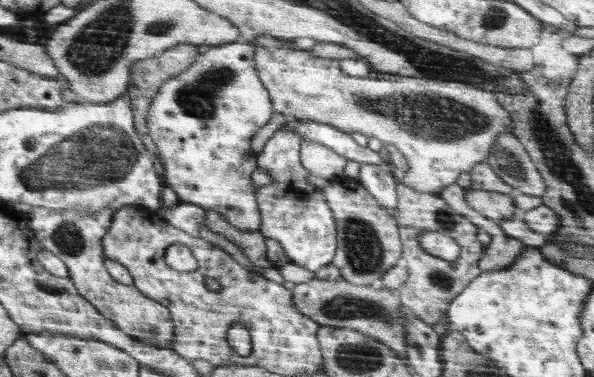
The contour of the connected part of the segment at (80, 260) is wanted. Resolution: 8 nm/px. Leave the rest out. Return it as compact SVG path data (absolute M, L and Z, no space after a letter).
M35 205L28 217L44 247L58 255L70 267L79 295L90 300L106 319L111 320L126 335L151 346L171 348L174 323L169 308L158 300L143 295L134 285L118 283L103 265L105 248L102 239L109 233L114 211L115 209L108 207L103 213L76 212L74 209L51 209Z

